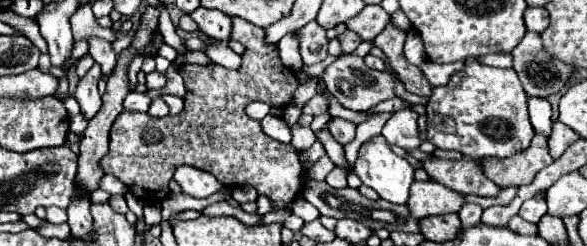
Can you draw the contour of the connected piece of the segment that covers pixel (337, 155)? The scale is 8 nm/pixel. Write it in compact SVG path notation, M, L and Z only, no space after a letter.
M322 129L322 131L318 133L318 139L324 143L326 155L332 159L332 163L334 163L336 167L342 167L346 173L352 173L352 167L348 165L346 155L344 155L344 147L334 141L334 137L328 133L328 129Z

